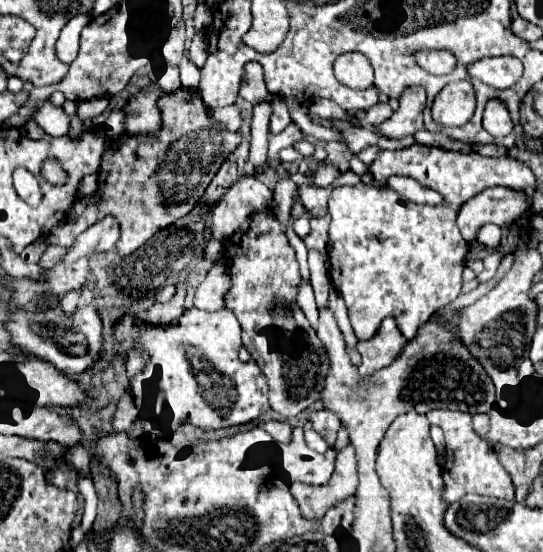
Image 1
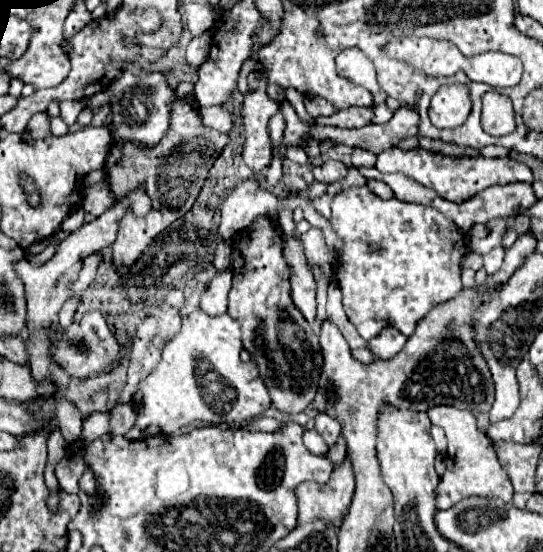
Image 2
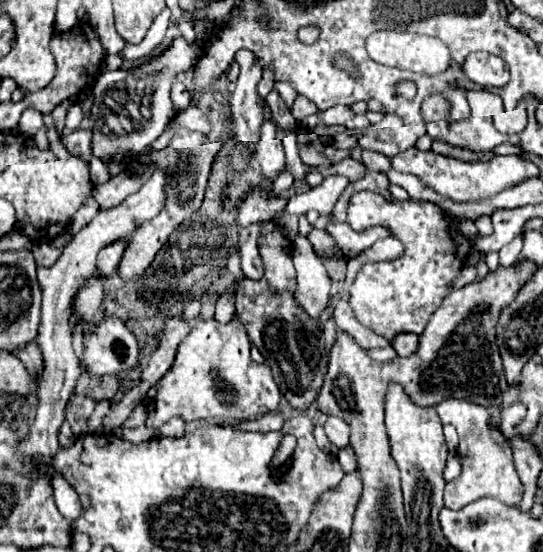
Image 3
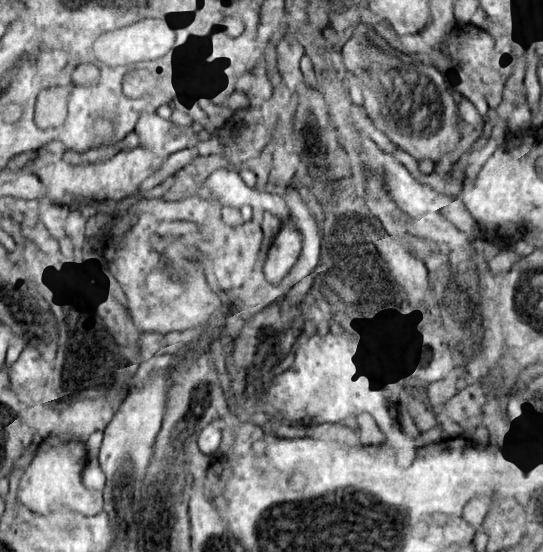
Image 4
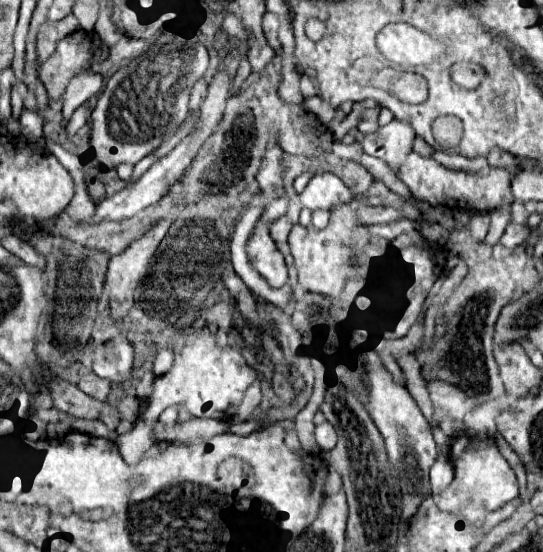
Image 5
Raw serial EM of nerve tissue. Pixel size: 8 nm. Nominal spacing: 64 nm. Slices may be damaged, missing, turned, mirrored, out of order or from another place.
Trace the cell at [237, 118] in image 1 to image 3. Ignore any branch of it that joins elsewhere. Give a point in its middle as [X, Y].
[193, 118]

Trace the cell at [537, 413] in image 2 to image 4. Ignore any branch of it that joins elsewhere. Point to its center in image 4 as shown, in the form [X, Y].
[31, 379]

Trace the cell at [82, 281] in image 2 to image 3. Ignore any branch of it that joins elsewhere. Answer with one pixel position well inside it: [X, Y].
[107, 264]

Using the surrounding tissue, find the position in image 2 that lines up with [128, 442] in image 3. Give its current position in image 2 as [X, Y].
[117, 443]

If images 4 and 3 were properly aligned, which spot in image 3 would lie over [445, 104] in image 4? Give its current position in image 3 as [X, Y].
[94, 110]

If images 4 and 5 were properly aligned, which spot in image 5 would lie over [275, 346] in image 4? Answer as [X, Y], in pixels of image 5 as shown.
[259, 341]

